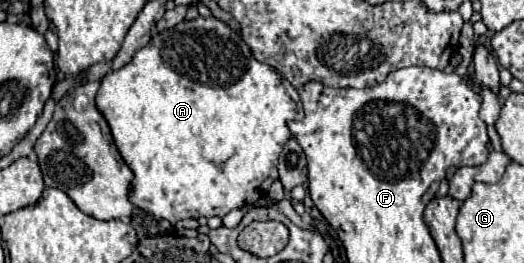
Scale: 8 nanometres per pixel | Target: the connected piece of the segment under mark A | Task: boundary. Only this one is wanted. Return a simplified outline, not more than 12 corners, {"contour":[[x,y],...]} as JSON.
{"contour":[[227,23],[155,37],[95,97],[131,201],[247,211],[305,113]]}

